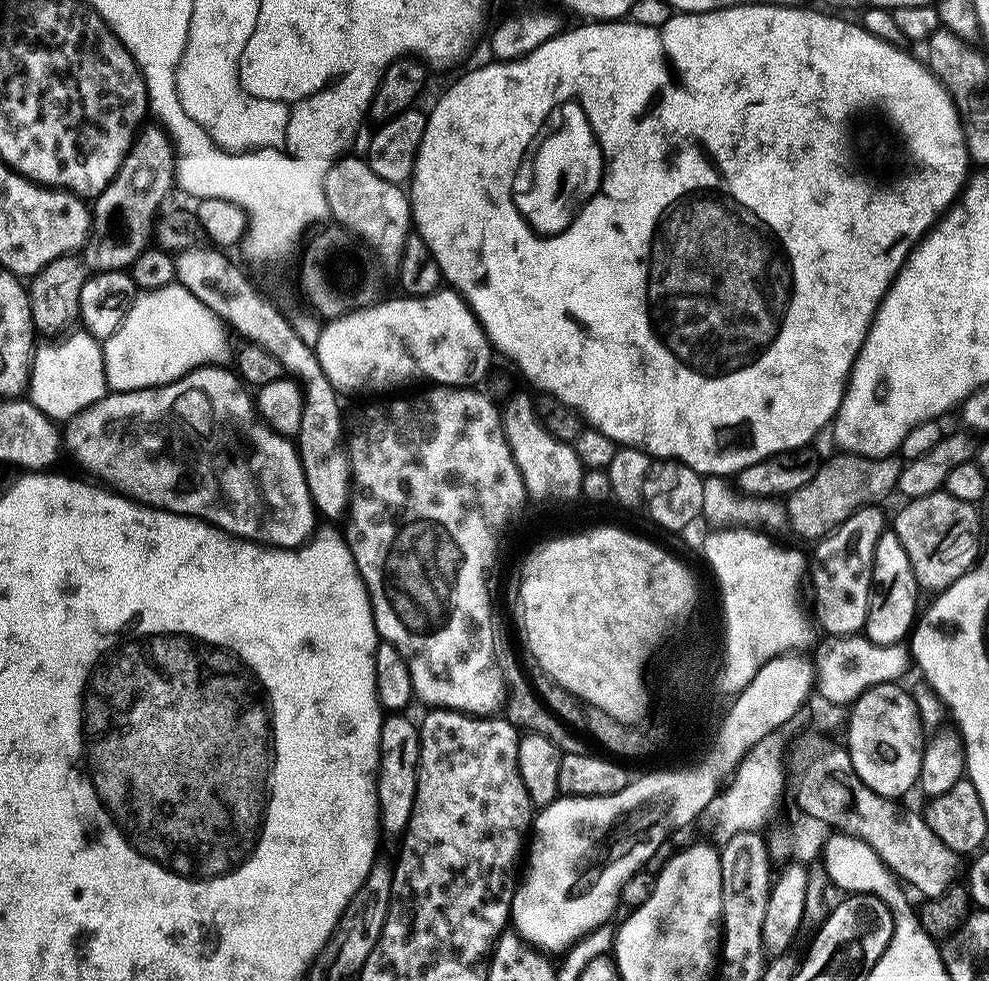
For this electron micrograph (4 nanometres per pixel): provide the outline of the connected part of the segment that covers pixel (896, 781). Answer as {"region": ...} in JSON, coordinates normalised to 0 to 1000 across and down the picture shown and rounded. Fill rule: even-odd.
{"region":[[[909,696],[886,697],[875,702],[860,718],[855,730],[857,738],[857,772],[861,774],[868,793],[890,811],[914,813],[927,802],[930,776],[936,757],[930,751],[932,730],[923,706],[913,705]]]}

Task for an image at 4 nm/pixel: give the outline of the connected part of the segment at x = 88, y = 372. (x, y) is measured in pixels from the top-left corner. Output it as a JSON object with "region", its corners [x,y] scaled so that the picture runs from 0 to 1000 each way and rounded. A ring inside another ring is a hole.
{"region":[[[80,336],[58,351],[44,351],[35,356],[30,372],[30,407],[46,424],[57,430],[68,430],[94,412],[100,411],[110,399],[109,384],[105,382],[105,360],[102,348],[92,338]]]}

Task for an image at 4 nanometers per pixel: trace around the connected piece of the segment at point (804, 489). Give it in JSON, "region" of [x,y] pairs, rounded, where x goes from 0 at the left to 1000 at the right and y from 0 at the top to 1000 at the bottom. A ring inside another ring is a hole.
{"region":[[[860,463],[845,464],[849,465],[841,465],[838,469],[834,468],[830,472],[829,477],[823,483],[823,487],[819,487],[819,491],[815,491],[815,495],[807,495],[807,499],[803,499],[795,507],[797,534],[813,550],[828,551],[840,544],[851,532],[855,532],[855,528],[862,526],[868,519],[889,515],[891,513],[889,510],[893,506],[898,506],[901,502],[907,501],[906,492],[910,486],[912,473],[905,464],[889,465],[888,467],[862,465]]]}

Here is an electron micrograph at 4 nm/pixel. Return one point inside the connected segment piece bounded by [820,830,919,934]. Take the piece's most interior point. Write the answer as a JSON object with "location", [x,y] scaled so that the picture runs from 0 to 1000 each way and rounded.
{"location":[858,879]}

